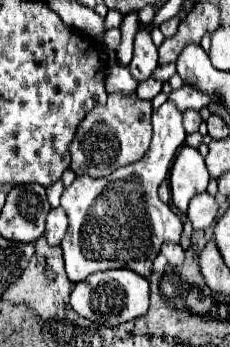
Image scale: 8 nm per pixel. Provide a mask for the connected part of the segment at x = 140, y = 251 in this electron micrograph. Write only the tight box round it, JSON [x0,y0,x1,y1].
[60,103,184,283]

